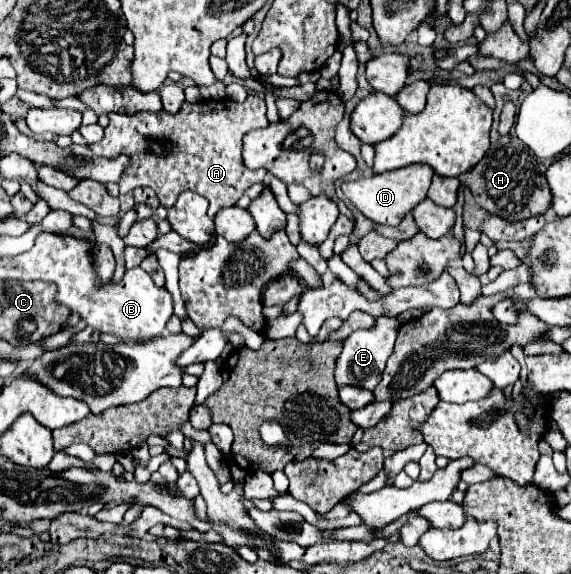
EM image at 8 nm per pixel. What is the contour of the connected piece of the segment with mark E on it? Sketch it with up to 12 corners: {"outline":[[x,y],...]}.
{"outline":[[379,317],[345,339],[337,385],[373,391],[399,321]]}

